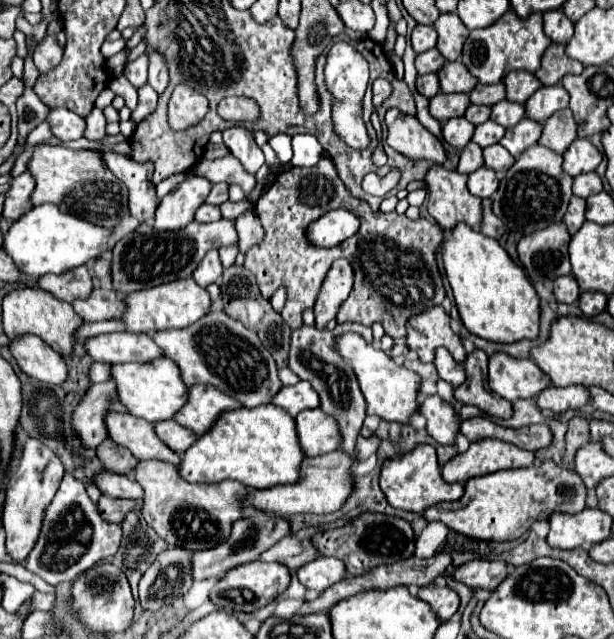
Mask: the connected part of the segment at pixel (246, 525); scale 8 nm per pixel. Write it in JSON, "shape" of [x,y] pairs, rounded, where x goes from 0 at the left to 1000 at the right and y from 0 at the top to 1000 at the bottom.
{"shape":[[[412,800],[412,806],[389,812],[379,822],[379,837],[360,853],[360,856],[347,856],[340,862],[331,865],[318,865],[314,869],[314,881],[311,881],[311,900],[314,909],[327,909],[327,906],[340,906],[340,903],[363,903],[373,890],[415,878],[422,875],[422,869],[428,862],[435,862],[438,856],[445,856],[458,840],[464,840],[471,834],[471,818],[464,818],[461,809],[451,812],[438,812],[432,803],[425,800]]]}

